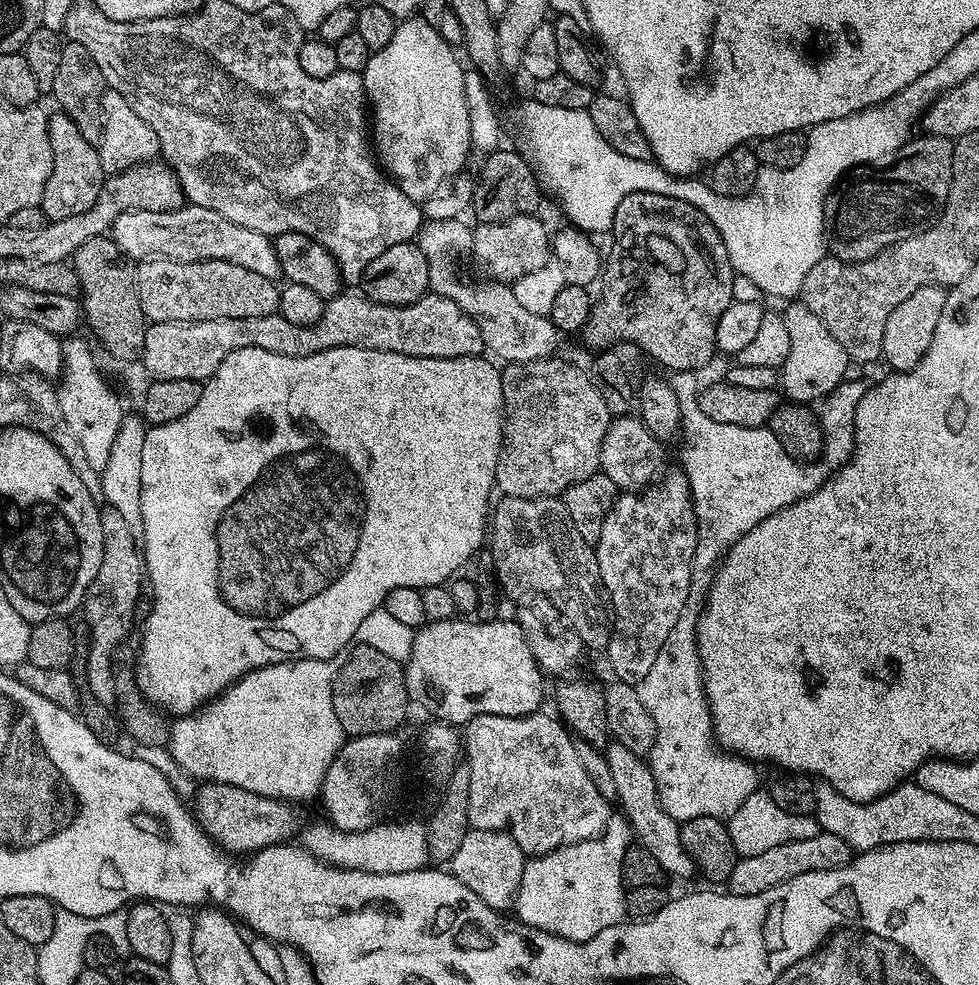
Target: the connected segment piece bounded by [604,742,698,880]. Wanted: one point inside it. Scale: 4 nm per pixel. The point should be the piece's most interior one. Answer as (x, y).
(636, 792)

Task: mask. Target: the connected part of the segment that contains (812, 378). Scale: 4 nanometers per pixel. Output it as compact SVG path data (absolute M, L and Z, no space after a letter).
M803 302L789 304L792 305L783 309L782 315L786 330L790 333L790 354L786 354L786 362L778 380L782 385L783 395L789 401L811 405L812 400L823 401L825 396L829 396L845 380L849 375L850 357L842 342L838 342L838 338L834 338L834 334L826 330L826 322L822 322L822 318L818 318L818 314L810 310L810 306Z

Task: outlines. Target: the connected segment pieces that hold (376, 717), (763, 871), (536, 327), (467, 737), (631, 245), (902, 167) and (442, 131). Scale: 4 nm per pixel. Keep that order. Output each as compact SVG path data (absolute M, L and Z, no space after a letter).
M367 646L357 647L357 652L340 666L333 681L332 701L334 714L342 722L342 730L349 737L366 734L396 732L408 716L408 687L404 677L405 665Z
M821 830L814 838L802 838L798 842L782 842L782 846L773 846L771 850L766 850L762 854L739 857L730 878L726 881L726 888L734 896L762 894L762 890L774 890L774 886L782 886L782 882L798 878L798 874L843 868L852 861L853 855L854 849L838 834Z
M463 219L428 220L418 233L418 246L428 262L428 287L431 295L445 296L455 302L474 322L474 326L478 326L478 334L482 334L482 342L485 349L489 353L492 351L493 354L491 353L491 355L497 361L509 364L521 364L522 362L530 362L531 360L549 359L555 353L552 351L556 348L558 331L545 313L526 310L526 306L522 306L522 302L518 302L518 298L514 298L511 287L507 283L489 282L487 279L484 279L485 281L463 280L456 273L456 258L462 255L463 252L467 253L472 246L473 229L471 227L467 228L464 224L466 223Z
M547 711L532 712L528 716L502 716L502 715L478 715L468 721L464 728L464 754L470 770L470 786L468 787L467 818L471 829L494 830L495 832L509 832L517 842L520 849L529 857L545 856L553 852L555 848L561 848L574 842L589 840L604 833L604 827L608 824L610 804L598 794L594 782L590 782L586 770L582 770L582 762L578 762L578 750L576 740L570 735L567 728L555 715L547 716Z
M635 192L626 194L622 202L618 202L618 210L614 214L614 222L610 229L610 236L616 239L616 245L612 248L612 253L607 253L602 264L602 279L599 281L600 300L595 301L592 309L590 331L600 340L625 340L628 344L637 344L648 356L653 356L662 367L668 368L672 372L696 372L703 364L708 364L712 360L712 352L717 351L716 347L716 327L718 318L732 305L734 293L732 293L732 280L734 273L732 263L726 254L726 246L718 234L718 230L712 225L712 220L706 218L702 210L690 206L690 202L670 198L666 194L650 194L649 192Z
M920 134L920 137L909 139L908 143L901 146L896 153L889 156L887 160L882 160L878 164L858 164L851 169L837 183L836 187L828 193L828 200L824 203L824 239L826 248L837 260L845 260L847 264L857 264L863 260L874 258L878 253L886 251L890 246L910 238L916 232L921 231L933 223L944 211L944 204L948 201L948 191L952 185L952 159L954 158L954 143L947 136L933 136L931 134Z
M409 18L399 21L394 30L394 38L390 38L390 42L386 42L386 46L382 46L382 50L371 53L369 55L366 66L363 70L364 77L364 95L367 103L370 105L370 140L374 145L374 156L378 161L381 169L393 180L395 184L402 190L402 194L406 194L412 200L417 202L427 201L436 193L439 193L444 183L451 176L456 176L464 168L464 163L468 160L468 152L473 151L472 135L470 134L470 114L466 106L466 90L464 89L464 81L466 73L460 65L460 60L456 57L457 49L451 44L447 44L442 38L439 27L435 23L427 24L420 18Z

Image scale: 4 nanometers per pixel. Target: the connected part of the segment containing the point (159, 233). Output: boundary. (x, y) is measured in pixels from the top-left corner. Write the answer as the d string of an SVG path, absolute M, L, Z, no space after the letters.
M185 203L173 212L158 210L134 210L118 214L113 222L110 235L114 243L124 251L125 256L139 262L149 258L161 260L177 260L178 262L198 262L199 260L221 260L234 262L234 266L246 266L246 270L254 270L254 274L262 274L262 278L274 281L281 279L278 254L274 250L272 240L258 230L246 230L246 226L238 226L238 222L230 222L230 218L222 218L222 214L214 214L214 210L206 210L197 204Z

